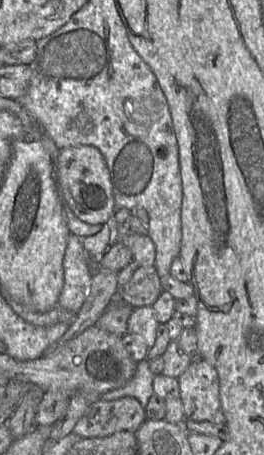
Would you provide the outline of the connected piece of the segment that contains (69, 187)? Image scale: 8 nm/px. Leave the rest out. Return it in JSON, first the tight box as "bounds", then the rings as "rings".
{"bounds":[52,145,116,224],"rings":[[[80,145],[59,150],[52,172],[53,183],[62,203],[88,224],[105,224],[114,218],[116,205],[109,169],[102,153],[94,146]]]}

